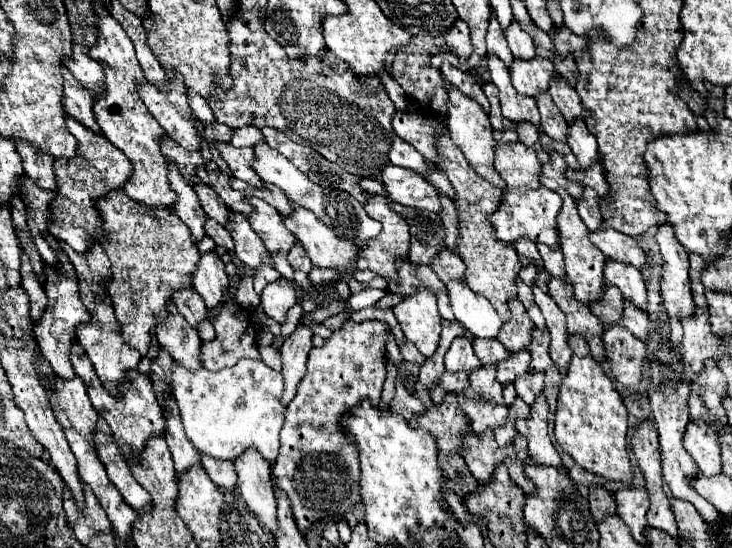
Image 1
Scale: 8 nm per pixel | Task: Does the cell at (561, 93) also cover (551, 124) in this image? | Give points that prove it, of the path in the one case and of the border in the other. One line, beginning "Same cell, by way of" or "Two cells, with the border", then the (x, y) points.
Two cells, with the border (547, 92), (550, 93), (551, 100), (554, 100), (556, 107), (558, 107), (559, 112), (562, 113), (564, 119), (567, 122)

